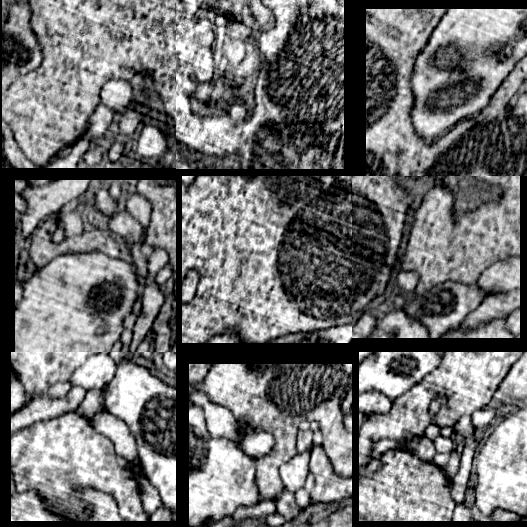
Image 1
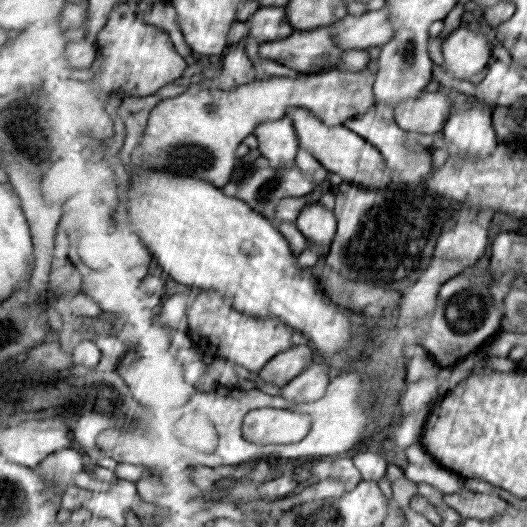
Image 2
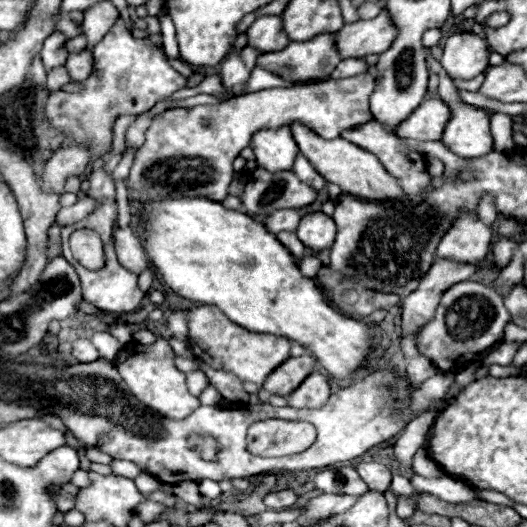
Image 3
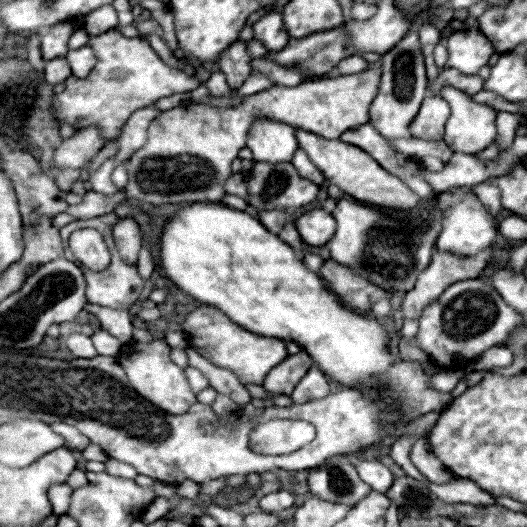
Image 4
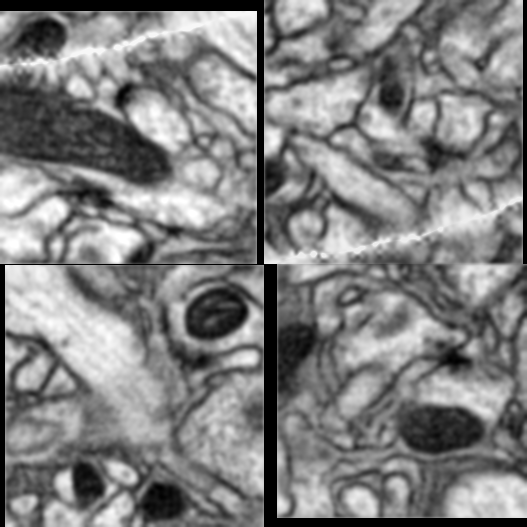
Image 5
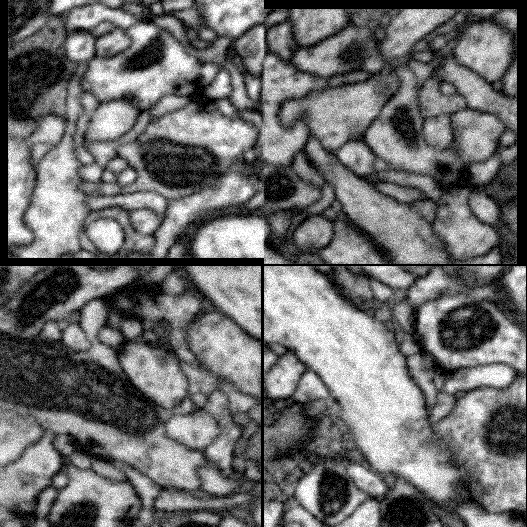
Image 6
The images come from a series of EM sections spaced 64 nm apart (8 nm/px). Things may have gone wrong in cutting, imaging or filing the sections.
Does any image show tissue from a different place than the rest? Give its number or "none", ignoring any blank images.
1

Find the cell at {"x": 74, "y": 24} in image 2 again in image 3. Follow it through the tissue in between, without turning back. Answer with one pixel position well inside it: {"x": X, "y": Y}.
{"x": 71, "y": 30}

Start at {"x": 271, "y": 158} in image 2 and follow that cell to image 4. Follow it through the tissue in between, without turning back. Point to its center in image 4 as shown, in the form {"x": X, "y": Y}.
{"x": 275, "y": 143}

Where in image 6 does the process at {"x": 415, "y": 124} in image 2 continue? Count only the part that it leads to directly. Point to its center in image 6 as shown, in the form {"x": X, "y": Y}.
{"x": 437, "y": 132}

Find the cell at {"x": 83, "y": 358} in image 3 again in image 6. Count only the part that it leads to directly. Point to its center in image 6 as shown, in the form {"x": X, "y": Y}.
{"x": 74, "y": 338}

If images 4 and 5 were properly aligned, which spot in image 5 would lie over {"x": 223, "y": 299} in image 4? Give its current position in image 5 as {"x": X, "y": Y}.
{"x": 222, "y": 43}

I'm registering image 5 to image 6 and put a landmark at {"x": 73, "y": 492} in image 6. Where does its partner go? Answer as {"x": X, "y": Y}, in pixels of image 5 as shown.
{"x": 82, "y": 240}

